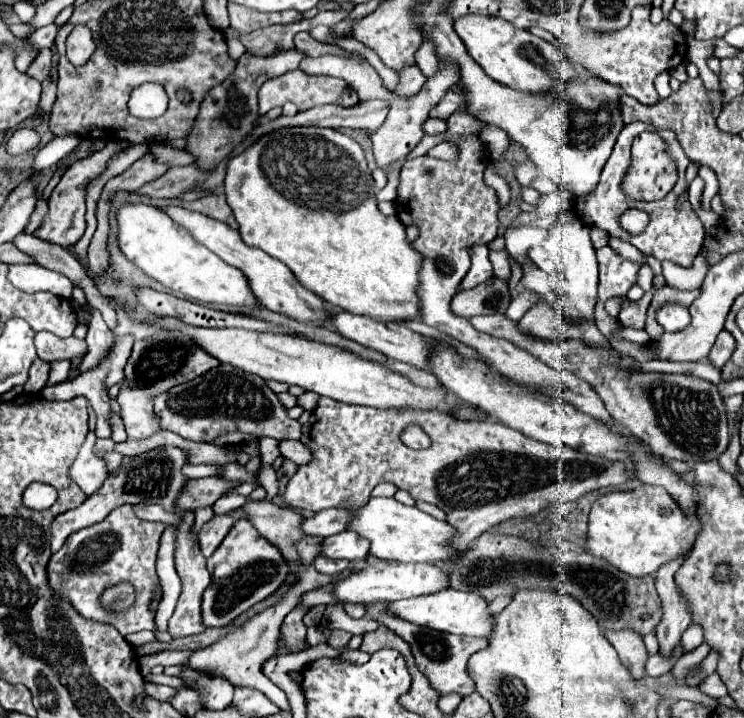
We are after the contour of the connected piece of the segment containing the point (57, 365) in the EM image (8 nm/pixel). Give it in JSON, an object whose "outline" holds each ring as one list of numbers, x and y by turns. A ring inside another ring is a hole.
{"outline":[[57,360,57,362,52,362,50,364,49,378,46,386,53,386,66,381,67,376,69,376,70,367,70,360]]}

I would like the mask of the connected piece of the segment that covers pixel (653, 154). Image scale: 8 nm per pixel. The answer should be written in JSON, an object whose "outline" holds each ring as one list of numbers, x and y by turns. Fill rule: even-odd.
{"outline":[[643,132,635,138,631,148,631,164,623,176,621,190,631,200,659,200,664,198,677,182,677,172,674,170,672,158,667,153,667,146,655,132]]}

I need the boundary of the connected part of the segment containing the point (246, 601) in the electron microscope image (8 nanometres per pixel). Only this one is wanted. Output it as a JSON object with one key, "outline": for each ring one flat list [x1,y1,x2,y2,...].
{"outline":[[243,518,235,520,227,538,223,538,219,548,213,552,213,556,209,558,209,568,211,586,205,590,205,602,201,604,203,624,207,628,225,626,241,612,265,600,271,592,275,592,281,586,281,582,285,582,289,572,281,552,275,546,271,546,259,532,255,532,255,528]]}

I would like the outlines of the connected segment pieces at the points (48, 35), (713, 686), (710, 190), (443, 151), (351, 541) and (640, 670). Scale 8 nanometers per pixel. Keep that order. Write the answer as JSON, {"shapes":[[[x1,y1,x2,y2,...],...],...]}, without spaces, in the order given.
{"shapes":[[[51,24,51,26,45,26,45,28,38,29,35,34,31,34,31,44,33,44,37,50,41,50,41,48,51,48,55,36,57,36,57,26]],[[713,672,711,676,707,676,707,678,699,684,699,690,701,690,703,694,711,696,711,698,723,698,723,696,727,696,727,688,725,688,725,684,719,680,719,674,717,674,717,672]],[[701,166,699,168,699,176,703,178,703,182,705,182,705,188,703,188,703,194,701,194,701,208,703,210,711,210,711,200,713,200,713,196,717,194,717,176,715,176,715,172,711,170,711,168,707,168,707,166]],[[437,144,435,148,429,150,429,156,437,156,441,160,449,160,449,162,455,162,459,158,459,148,455,144]],[[339,532,335,536,323,538,321,542,321,554,327,558,345,558,345,560,357,560,367,558,369,542,357,536,355,532]],[[631,628,621,630,607,630,607,640,613,644,613,648,619,654,619,660,629,668,631,676,643,678,645,676,645,664,649,660,649,652,645,648,643,636]]]}

